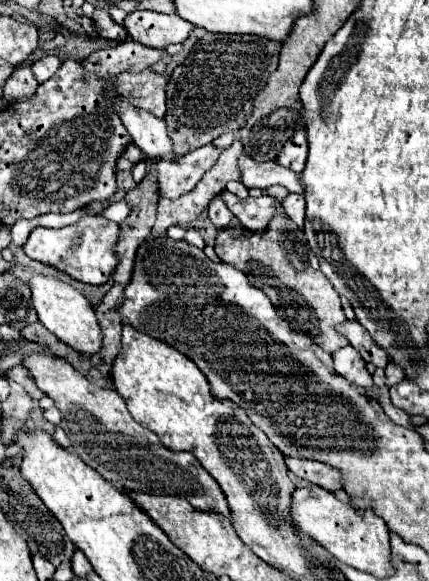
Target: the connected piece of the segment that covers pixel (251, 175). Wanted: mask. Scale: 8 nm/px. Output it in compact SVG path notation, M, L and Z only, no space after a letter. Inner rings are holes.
M244 154L244 156L240 156L240 172L242 172L240 182L246 188L264 190L264 188L270 188L274 184L280 184L288 192L296 192L296 194L304 192L300 174L280 166L278 162L256 162Z

